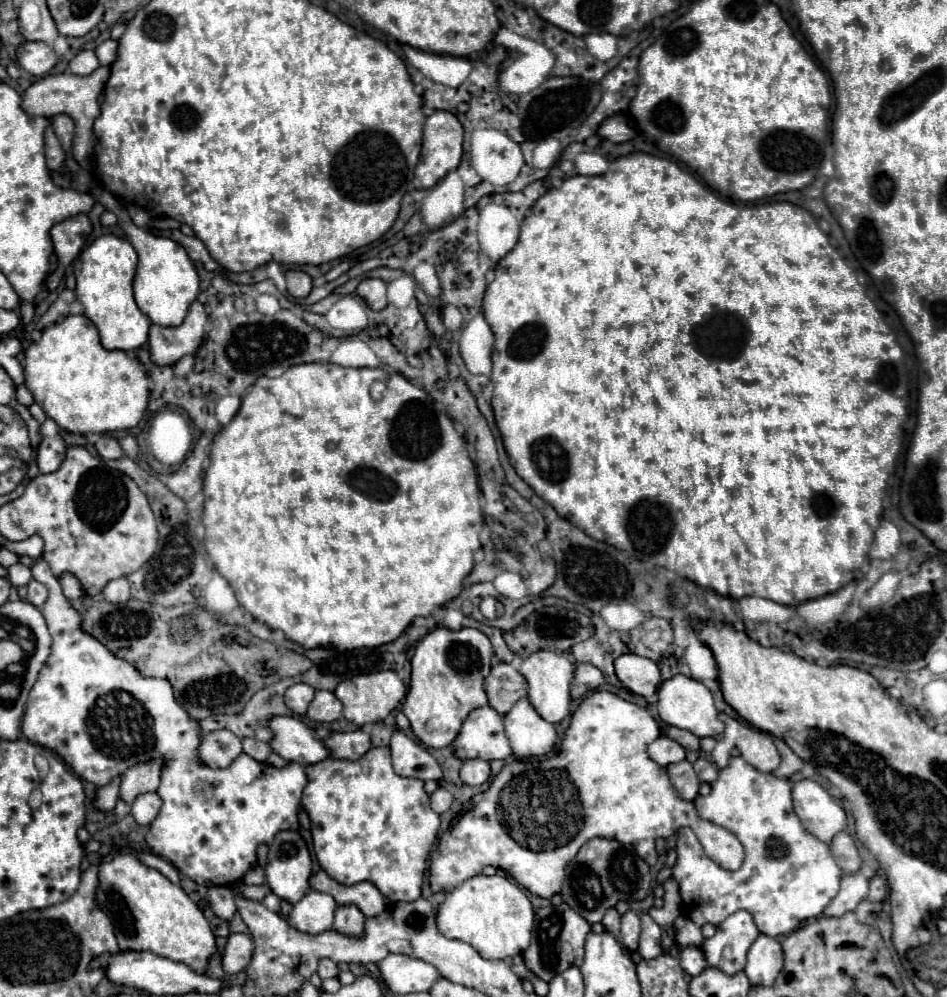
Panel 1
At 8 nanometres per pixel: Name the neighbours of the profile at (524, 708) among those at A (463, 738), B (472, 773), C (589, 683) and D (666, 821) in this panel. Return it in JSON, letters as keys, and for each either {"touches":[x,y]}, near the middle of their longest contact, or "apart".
{"A":{"touches":[506,735]},"B":"apart","C":"apart","D":{"touches":[543,756]}}

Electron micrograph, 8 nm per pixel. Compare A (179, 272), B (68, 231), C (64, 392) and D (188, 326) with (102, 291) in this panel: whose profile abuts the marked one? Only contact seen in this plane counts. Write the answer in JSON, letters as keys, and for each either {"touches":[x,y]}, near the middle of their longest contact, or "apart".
{"A":{"touches":[134,279]},"B":{"touches":[79,254]},"C":{"touches":[99,335]},"D":{"touches":[147,334]}}

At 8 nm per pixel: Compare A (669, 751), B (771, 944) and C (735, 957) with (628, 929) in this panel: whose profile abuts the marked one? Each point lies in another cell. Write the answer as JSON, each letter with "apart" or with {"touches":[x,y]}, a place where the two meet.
{"A":"apart","B":"apart","C":"apart"}

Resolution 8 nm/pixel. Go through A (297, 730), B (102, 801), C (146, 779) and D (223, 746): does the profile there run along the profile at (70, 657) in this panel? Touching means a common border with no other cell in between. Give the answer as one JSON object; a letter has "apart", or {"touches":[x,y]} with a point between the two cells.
{"A":{"touches":[297,762]},"B":{"touches":[110,781]},"C":{"touches":[146,761]},"D":{"touches":[196,754]}}

